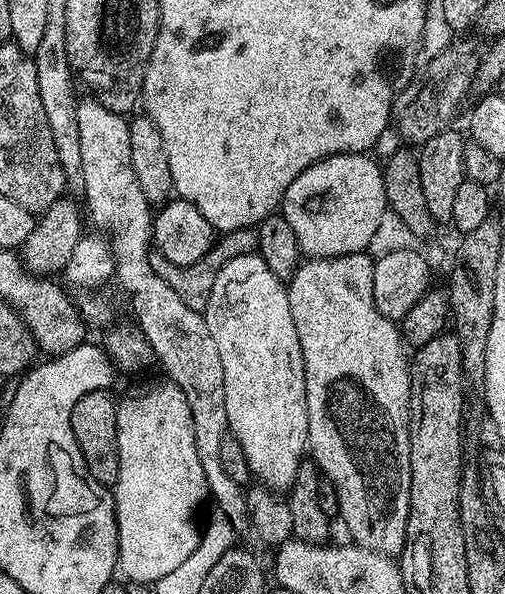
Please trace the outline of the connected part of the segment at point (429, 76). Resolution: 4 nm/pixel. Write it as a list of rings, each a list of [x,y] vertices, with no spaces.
[[[468,38],[457,39],[432,62],[421,67],[418,75],[409,84],[403,85],[396,95],[392,106],[392,120],[394,131],[405,145],[419,146],[430,142],[434,134],[449,131],[451,124],[448,123],[455,118],[460,103],[467,98],[468,87],[477,83],[482,56],[480,52],[476,53],[474,41],[464,39]]]

